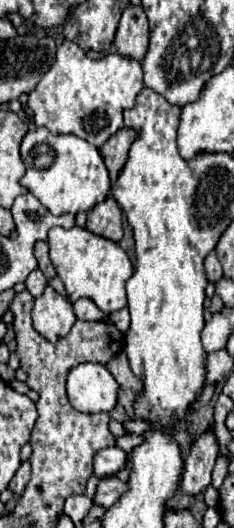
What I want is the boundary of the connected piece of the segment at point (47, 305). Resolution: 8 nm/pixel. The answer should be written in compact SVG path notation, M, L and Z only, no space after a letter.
M46 286L44 294L36 298L32 308L32 322L34 330L50 342L64 338L76 322L76 314L72 304L58 294L52 286Z

